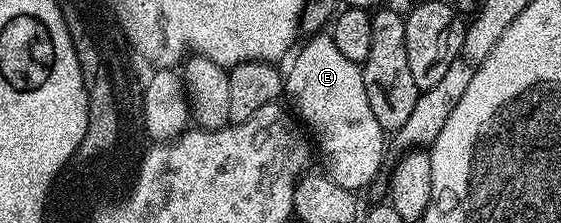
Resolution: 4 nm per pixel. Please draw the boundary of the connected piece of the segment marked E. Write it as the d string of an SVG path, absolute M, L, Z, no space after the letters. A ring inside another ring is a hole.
M318 33L314 34L312 37L306 38L306 43L300 44L299 50L292 56L293 64L290 65L289 71L284 72L283 75L283 95L287 100L290 99L293 102L292 110L295 112L296 118L300 120L302 124L311 132L313 130L312 138L316 140L318 139L318 143L315 143L315 147L321 150L321 155L325 158L325 167L324 170L327 172L330 179L335 181L335 185L343 185L343 189L347 189L348 191L352 191L354 193L361 193L361 190L364 189L365 186L368 185L369 182L372 181L373 178L376 177L377 174L381 171L381 162L385 159L385 139L387 139L387 132L382 129L379 125L379 121L375 121L375 112L371 110L371 105L367 101L367 88L363 85L363 73L361 72L361 67L355 61L347 61L347 57L343 57L342 51L335 46L335 41L333 40L332 34L329 33Z

